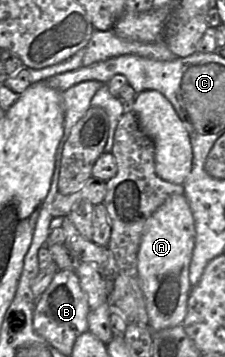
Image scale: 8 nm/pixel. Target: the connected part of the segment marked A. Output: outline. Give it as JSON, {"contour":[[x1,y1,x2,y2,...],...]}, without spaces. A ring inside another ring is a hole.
{"contour":[[169,197,146,221,138,252,138,274,149,328,157,332,182,325,192,286,189,267,195,245,195,225,186,197]]}

